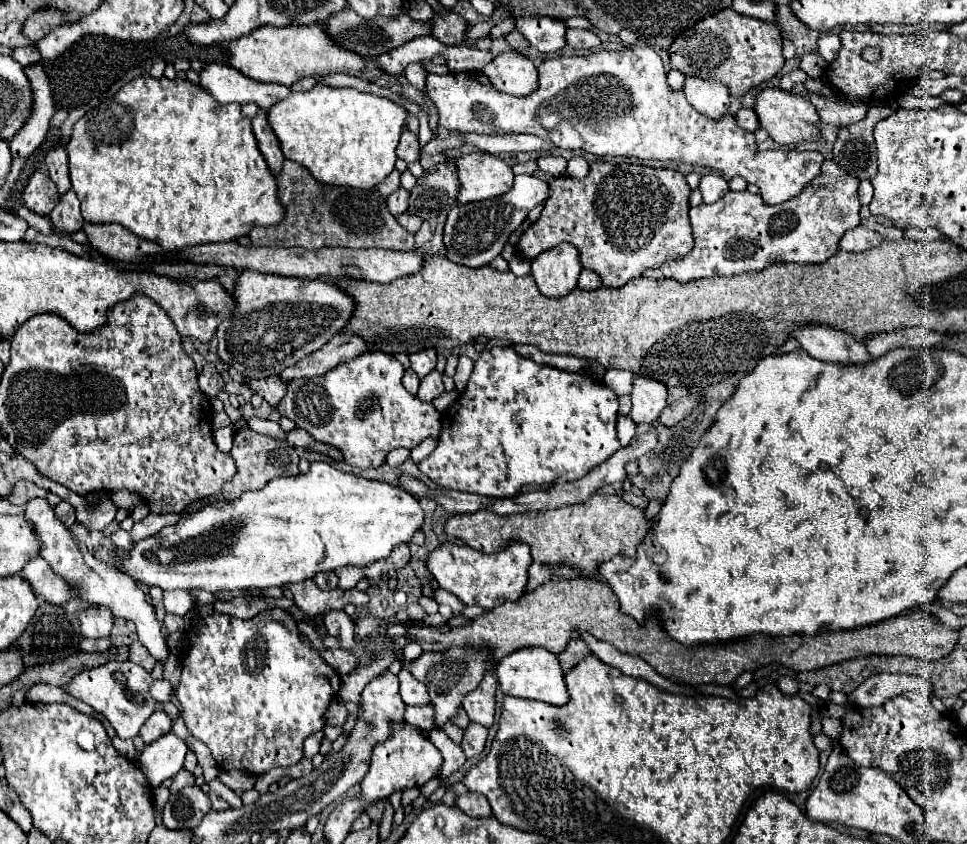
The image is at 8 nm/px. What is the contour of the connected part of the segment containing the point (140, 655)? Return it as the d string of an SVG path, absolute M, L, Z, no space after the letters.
M132 642L132 644L128 646L128 660L140 664L140 666L142 666L144 670L148 670L148 672L152 672L152 668L154 668L154 664L156 664L156 660L150 656L150 652L148 652L140 642Z

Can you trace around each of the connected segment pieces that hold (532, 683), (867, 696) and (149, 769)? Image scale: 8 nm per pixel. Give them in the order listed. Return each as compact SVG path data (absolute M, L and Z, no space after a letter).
M520 648L506 658L502 658L496 666L496 678L506 696L514 698L526 698L526 700L540 700L548 704L562 706L568 702L566 684L564 684L564 672L560 670L558 656L542 650L542 648Z
M878 674L878 676L870 676L848 698L856 706L882 706L886 700L902 696L904 692L916 692L922 696L930 696L932 690L934 688L930 686L930 680L924 680L922 676Z
M174 732L158 738L156 742L148 744L146 750L138 758L140 770L146 774L152 788L160 786L164 780L172 778L184 766L186 744Z

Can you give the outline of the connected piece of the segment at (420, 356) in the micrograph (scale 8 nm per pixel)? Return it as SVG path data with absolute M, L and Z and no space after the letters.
M428 348L428 350L420 350L416 354L410 354L410 366L420 378L424 378L428 372L432 372L436 368L436 350Z

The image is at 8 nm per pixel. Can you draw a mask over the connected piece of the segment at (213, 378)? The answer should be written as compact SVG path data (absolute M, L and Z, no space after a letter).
M210 362L205 365L202 372L198 375L198 382L200 388L206 392L206 396L212 398L212 400L218 398L218 394L226 390L226 384L224 384L222 376L218 374L218 370Z

